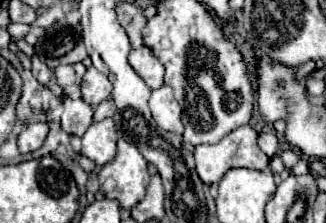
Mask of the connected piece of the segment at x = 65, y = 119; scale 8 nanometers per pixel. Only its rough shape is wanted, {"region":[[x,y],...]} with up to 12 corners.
{"region":[[64,99],[62,129],[82,137],[92,125],[92,107]]}

